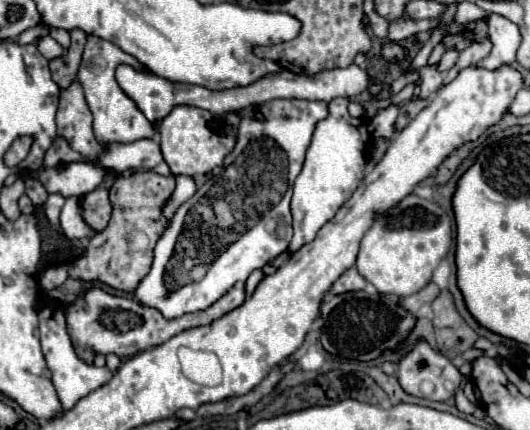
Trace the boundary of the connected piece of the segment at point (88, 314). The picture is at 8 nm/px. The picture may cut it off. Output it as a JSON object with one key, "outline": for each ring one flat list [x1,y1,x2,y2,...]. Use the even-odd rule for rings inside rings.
{"outline":[[234,285,226,295,222,295,212,307,208,307,204,311,186,313,186,315,176,317,176,319,164,319,164,315,160,311,156,311,152,307,146,307,146,305,142,305,142,303,130,299,130,297,108,295,102,289,92,289,82,299,76,299,74,307,70,307,66,311,66,317,68,317,70,335,72,335,72,341,74,341,74,347,76,347,78,355,86,363,90,363,90,349,94,353,102,353,102,355,116,353,118,357,130,357,134,353,140,353,140,351,146,351,150,347,162,345,172,335,178,335,178,333,182,333,186,329,192,329,192,327,198,327,198,325,208,325,208,323,220,319,228,311,236,309,244,299,246,299,244,287],[108,313,126,313,128,315,128,321,130,321,130,327,128,329,118,329,118,325,116,325,118,321,112,319,112,317,108,319]]}

